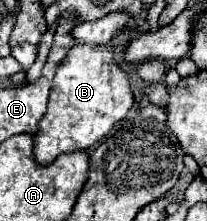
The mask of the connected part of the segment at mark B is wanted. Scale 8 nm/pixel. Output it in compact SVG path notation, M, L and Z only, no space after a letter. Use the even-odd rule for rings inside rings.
M72 46L52 80L46 114L34 134L34 160L48 166L64 152L88 150L126 116L132 104L130 78L114 62L110 46Z

